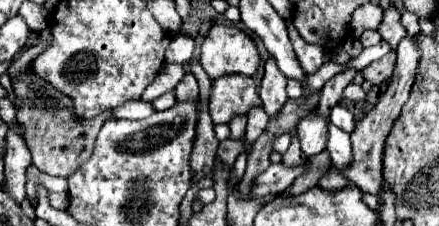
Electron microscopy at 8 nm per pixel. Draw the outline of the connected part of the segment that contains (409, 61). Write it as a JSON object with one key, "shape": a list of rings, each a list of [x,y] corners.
{"shape":[[[406,35],[400,41],[396,55],[398,55],[398,61],[396,61],[394,75],[392,75],[392,79],[388,83],[388,89],[380,97],[378,105],[370,113],[366,113],[364,119],[360,119],[356,123],[356,129],[350,135],[350,139],[352,139],[352,163],[344,171],[340,171],[340,175],[344,175],[348,181],[352,181],[358,187],[362,187],[362,191],[372,193],[372,195],[378,195],[380,187],[382,187],[382,147],[384,147],[384,141],[386,141],[396,117],[400,115],[400,109],[406,103],[406,99],[410,95],[410,89],[412,89],[412,83],[414,83],[416,61],[418,61],[420,55],[418,55],[410,35]]]}

